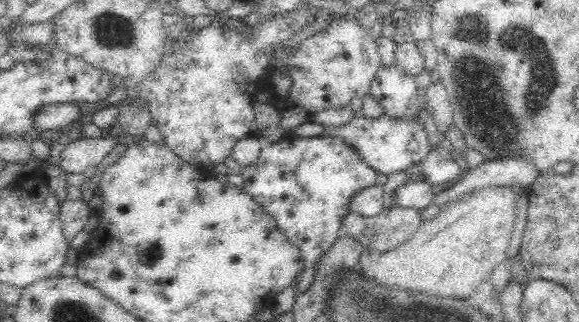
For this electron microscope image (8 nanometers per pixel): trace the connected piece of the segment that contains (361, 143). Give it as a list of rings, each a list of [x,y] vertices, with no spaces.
[[[383,113],[376,119],[367,119],[357,114],[347,124],[336,127],[324,127],[321,137],[340,138],[350,146],[357,156],[379,174],[390,175],[399,170],[406,170],[412,164],[420,162],[431,150],[427,142],[427,135],[421,121],[402,120],[402,118],[389,118]]]

